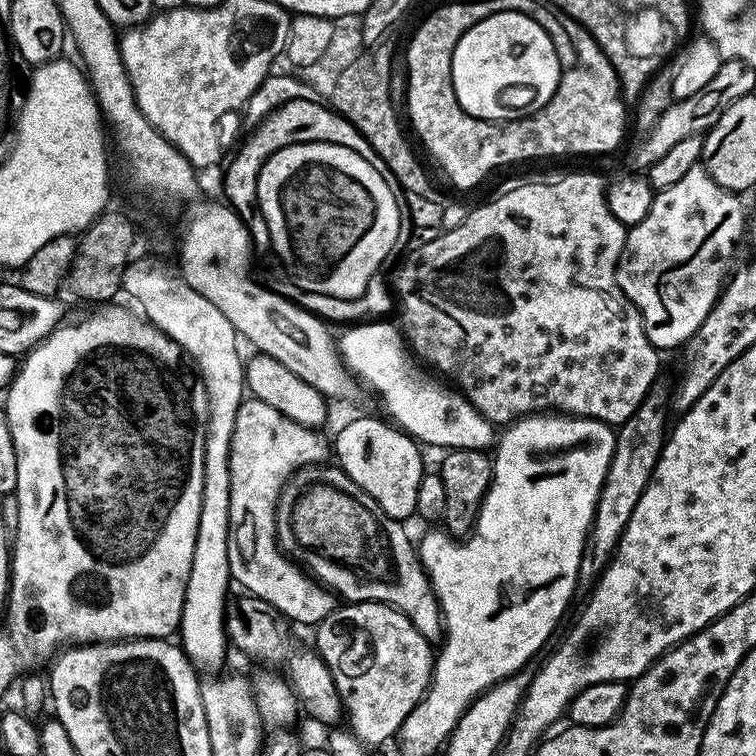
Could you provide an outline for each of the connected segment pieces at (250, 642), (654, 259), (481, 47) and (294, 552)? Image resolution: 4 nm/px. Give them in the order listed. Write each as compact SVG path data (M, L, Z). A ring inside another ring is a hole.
M247 594L240 598L229 599L224 610L224 631L229 636L233 649L245 652L252 660L257 660L260 666L267 666L283 675L296 696L299 707L308 711L312 720L320 724L336 726L339 720L345 719L344 703L338 694L338 686L320 657L320 653L296 641L293 625L284 620L283 616L270 606L268 602Z
M698 163L695 164L679 182L674 182L674 186L659 189L659 191L653 195L650 214L646 214L646 218L642 218L642 222L638 222L628 228L626 276L630 281L630 295L632 301L636 304L636 309L640 312L640 317L642 318L644 329L646 330L646 338L650 338L650 342L657 350L676 347L676 349L679 349L681 346L687 344L688 341L692 339L692 335L702 326L706 314L710 314L710 310L716 304L716 297L720 295L726 283L726 277L730 272L728 263L731 262L732 255L736 252L736 243L744 236L744 204L740 200L743 199L741 199L737 193L726 190L722 186L718 186L718 182L714 182L714 178L710 178L710 174L705 170L703 163Z
M493 12L482 22L478 22L458 42L452 59L452 81L454 82L454 94L458 98L460 108L466 110L479 120L490 120L493 122L507 122L509 120L521 119L522 112L512 108L511 92L515 88L525 88L528 91L528 100L533 109L546 106L554 94L554 90L560 81L562 65L546 30L538 26L526 14L517 12Z
M327 463L310 464L307 468L299 468L297 472L292 473L290 479L284 483L284 489L280 491L280 497L276 503L276 542L280 545L280 551L289 560L303 565L313 580L320 581L325 588L335 593L341 601L361 604L367 600L373 600L379 604L388 604L392 608L397 608L402 614L406 614L406 618L410 618L410 622L414 622L414 626L418 626L418 634L422 634L422 638L426 638L430 642L439 641L442 636L440 605L436 603L436 595L432 593L432 583L428 580L428 574L424 571L423 564L420 563L417 545L414 540L408 537L408 532L404 529L405 525L401 521L386 515L378 506L378 502L374 502L374 498L370 498L370 494L366 494L366 490L358 487L339 466L328 467Z

